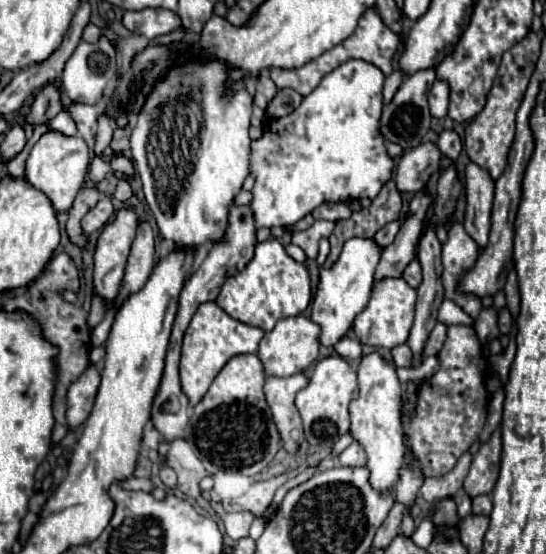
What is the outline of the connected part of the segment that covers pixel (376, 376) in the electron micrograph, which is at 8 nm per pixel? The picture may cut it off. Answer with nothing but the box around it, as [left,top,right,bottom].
[349,352,405,494]

